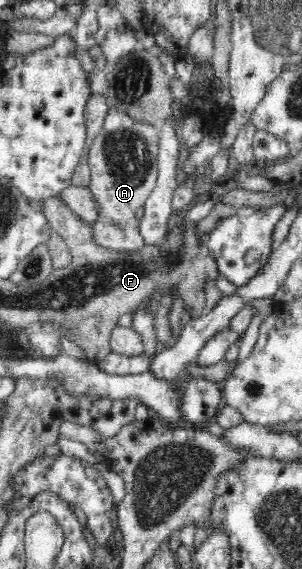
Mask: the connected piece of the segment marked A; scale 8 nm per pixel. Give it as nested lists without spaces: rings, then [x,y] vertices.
[[[110,108],[101,131],[90,145],[89,189],[103,208],[101,221],[94,224],[96,238],[107,247],[135,249],[144,243],[139,233],[139,220],[135,215],[155,191],[159,181],[159,135],[159,128],[139,124],[120,109]]]

